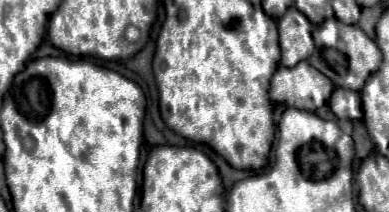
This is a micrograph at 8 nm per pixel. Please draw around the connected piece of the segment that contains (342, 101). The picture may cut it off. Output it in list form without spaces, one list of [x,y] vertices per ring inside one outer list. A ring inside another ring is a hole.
[[[335,87],[331,99],[329,99],[329,107],[335,113],[337,119],[361,119],[363,111],[361,111],[361,99],[357,91],[349,91],[349,89],[341,89]]]

